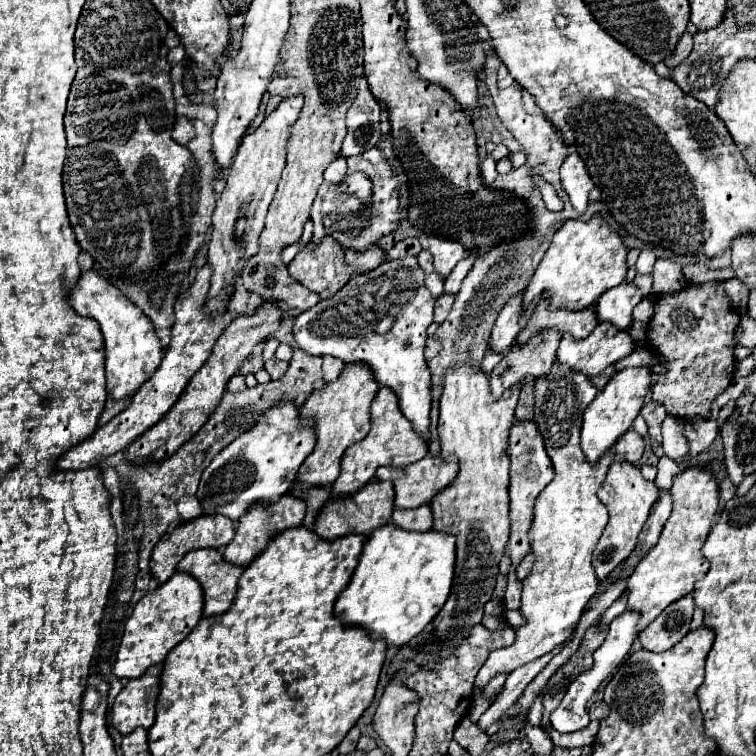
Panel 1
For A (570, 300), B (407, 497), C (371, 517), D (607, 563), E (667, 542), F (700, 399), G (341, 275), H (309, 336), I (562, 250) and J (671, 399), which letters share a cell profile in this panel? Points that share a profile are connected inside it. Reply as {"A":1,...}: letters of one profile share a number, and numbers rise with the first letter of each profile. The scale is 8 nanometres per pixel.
{"A":1,"B":2,"C":3,"D":4,"E":5,"F":6,"G":7,"H":8,"I":1,"J":6}

